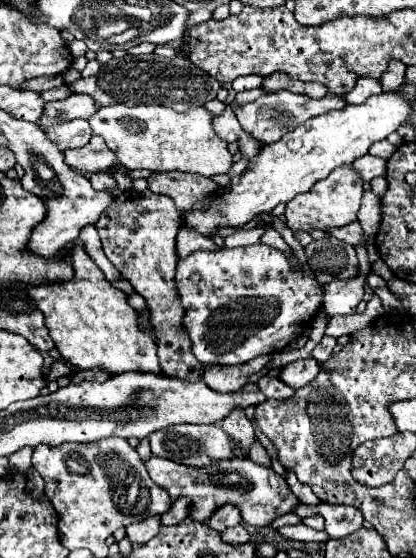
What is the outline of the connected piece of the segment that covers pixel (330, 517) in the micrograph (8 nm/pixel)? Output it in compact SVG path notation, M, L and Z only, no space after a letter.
M297 504L293 514L297 514L299 518L321 514L325 518L325 530L333 530L333 538L349 536L363 526L361 512L357 512L357 508L351 508L351 506L321 504L317 508L311 508L311 506L305 506L305 504Z

